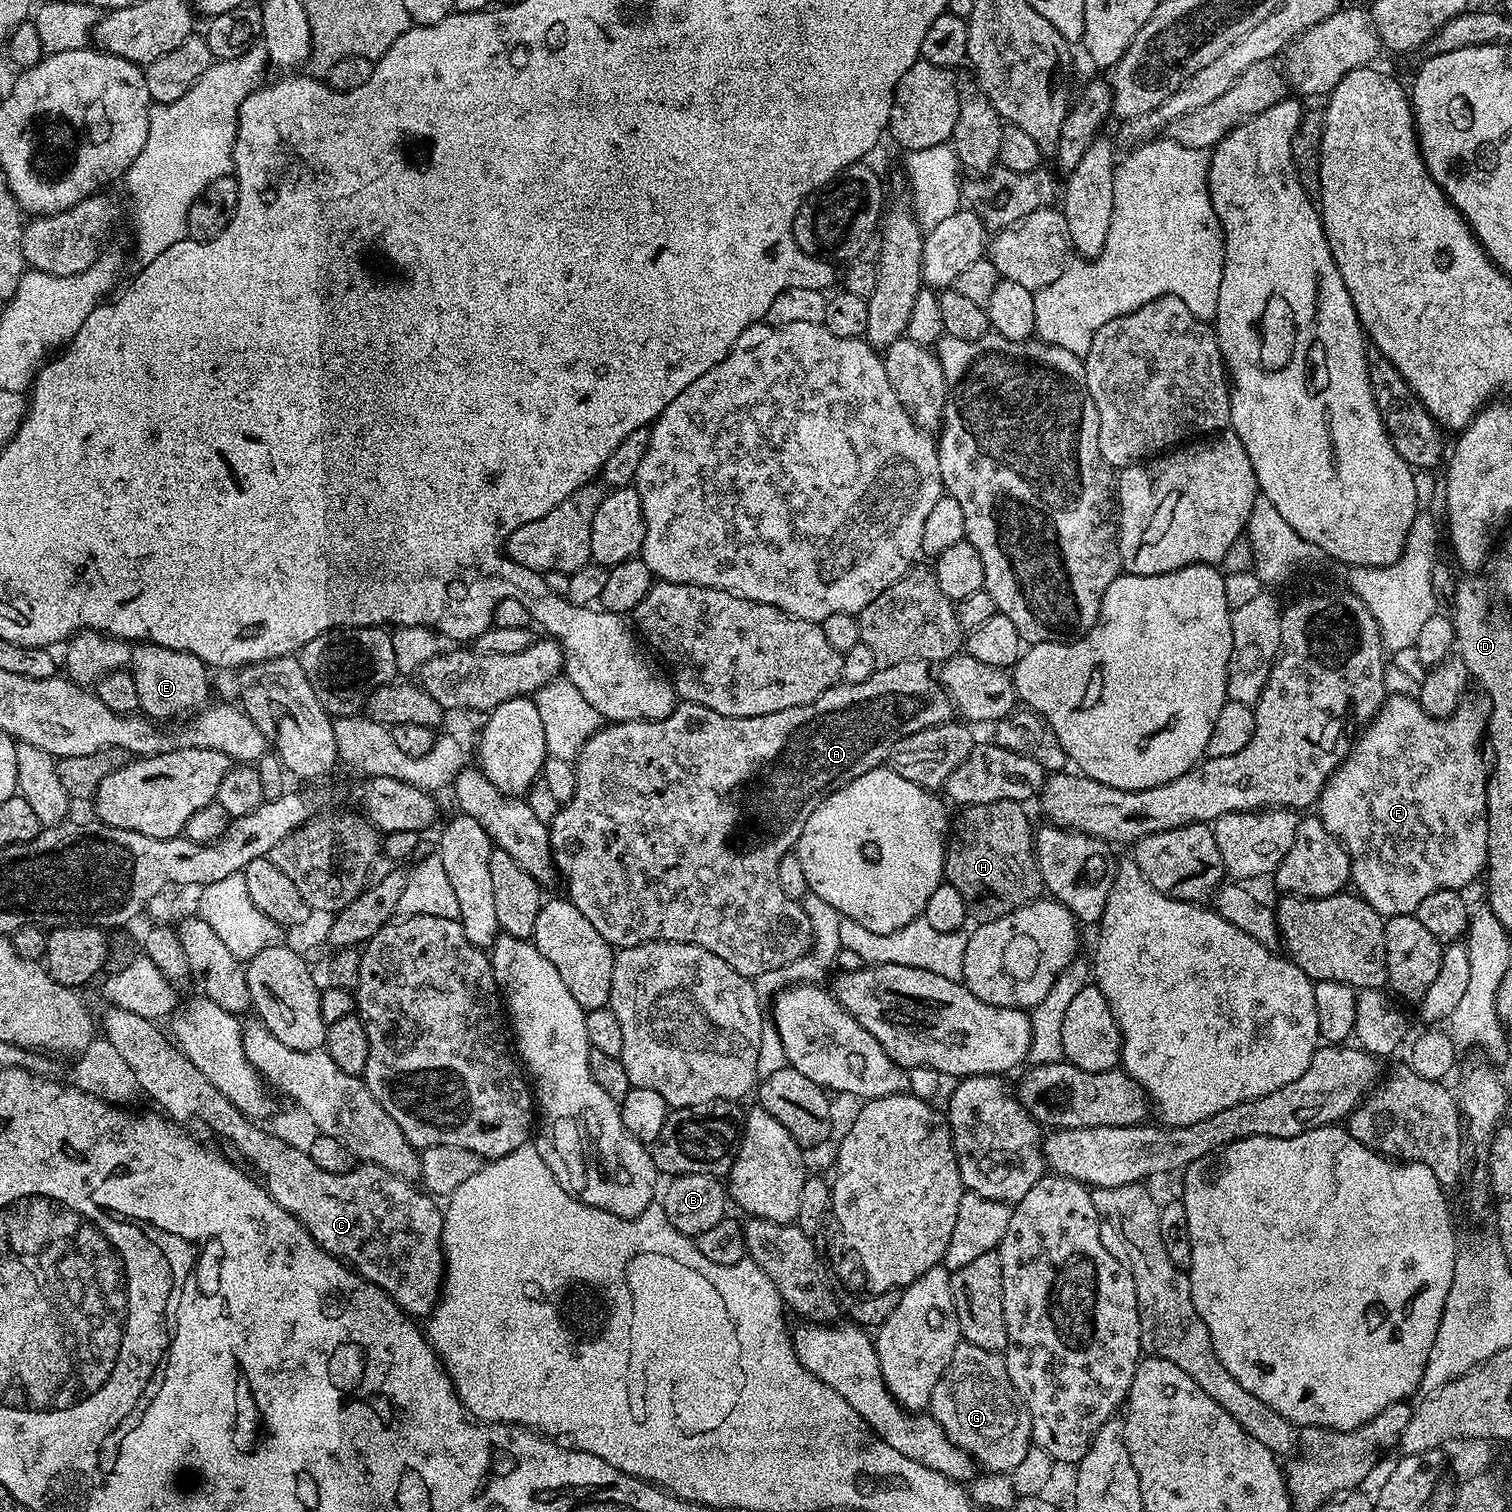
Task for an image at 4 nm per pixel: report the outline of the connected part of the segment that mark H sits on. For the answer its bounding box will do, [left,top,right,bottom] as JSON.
[944,800,1045,922]

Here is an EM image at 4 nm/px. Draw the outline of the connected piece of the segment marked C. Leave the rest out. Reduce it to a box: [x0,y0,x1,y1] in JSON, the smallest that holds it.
[102,1006,444,1316]

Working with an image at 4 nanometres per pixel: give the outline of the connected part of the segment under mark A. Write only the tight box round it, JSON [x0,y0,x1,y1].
[548,660,950,978]

